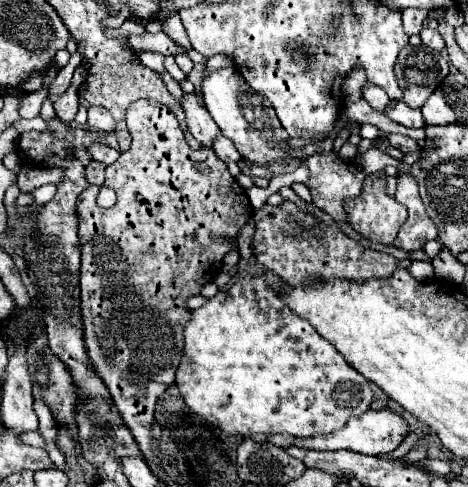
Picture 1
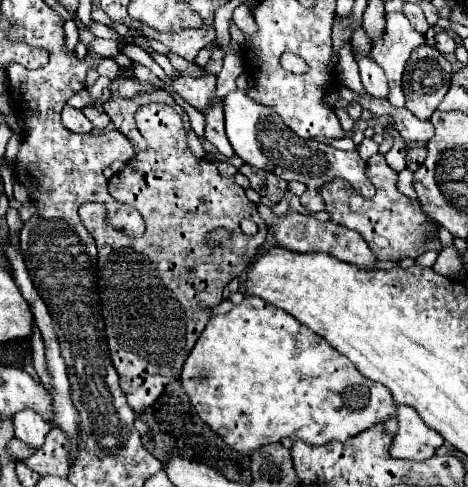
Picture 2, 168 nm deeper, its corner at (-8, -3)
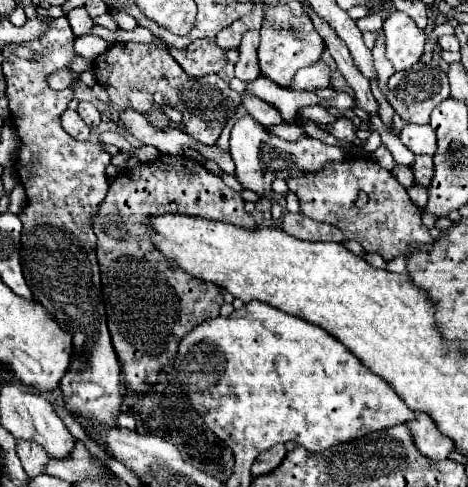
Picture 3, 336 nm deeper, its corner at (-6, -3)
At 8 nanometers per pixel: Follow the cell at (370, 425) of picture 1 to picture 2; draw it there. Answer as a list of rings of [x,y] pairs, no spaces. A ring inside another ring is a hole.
[[[400,405],[396,419],[398,433],[392,441],[392,457],[424,461],[428,457],[434,457],[436,449],[444,445],[444,437],[430,429],[412,407]]]

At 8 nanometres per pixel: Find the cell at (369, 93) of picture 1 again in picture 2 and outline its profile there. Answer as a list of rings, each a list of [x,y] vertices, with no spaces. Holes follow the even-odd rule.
[[[354,49],[354,53],[356,53],[356,63],[360,67],[360,77],[362,77],[364,89],[376,99],[386,99],[388,83],[386,83],[386,75],[384,75],[382,67],[376,65],[376,61],[370,55],[364,55],[356,49]]]

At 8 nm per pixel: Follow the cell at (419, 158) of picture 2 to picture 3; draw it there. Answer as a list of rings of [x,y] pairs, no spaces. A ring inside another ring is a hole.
[[[416,155],[414,163],[412,163],[412,173],[414,173],[414,179],[418,185],[424,185],[424,187],[430,185],[432,169],[434,169],[434,163],[432,163],[430,155]]]

